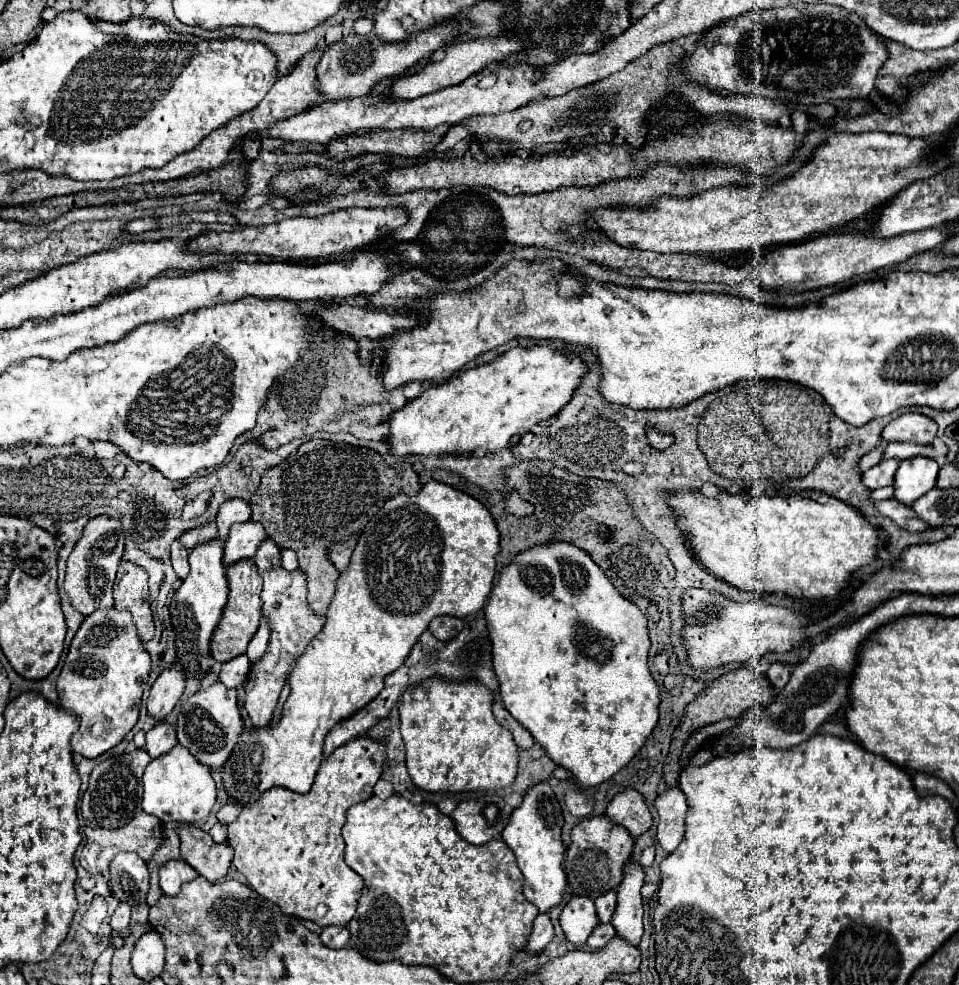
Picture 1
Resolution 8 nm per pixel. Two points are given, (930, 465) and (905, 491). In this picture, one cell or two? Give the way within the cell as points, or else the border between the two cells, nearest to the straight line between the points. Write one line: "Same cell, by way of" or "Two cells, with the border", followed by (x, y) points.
Same cell, by way of (916, 475)

